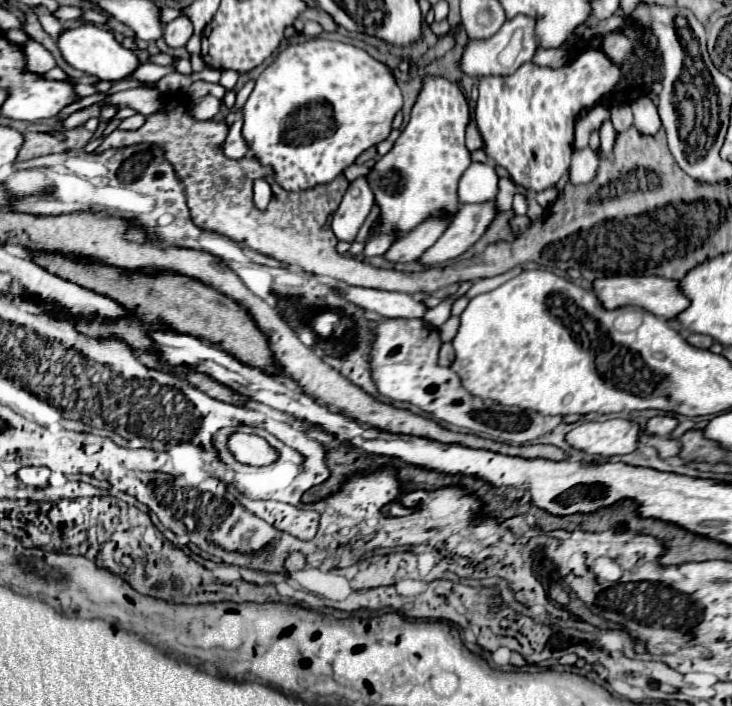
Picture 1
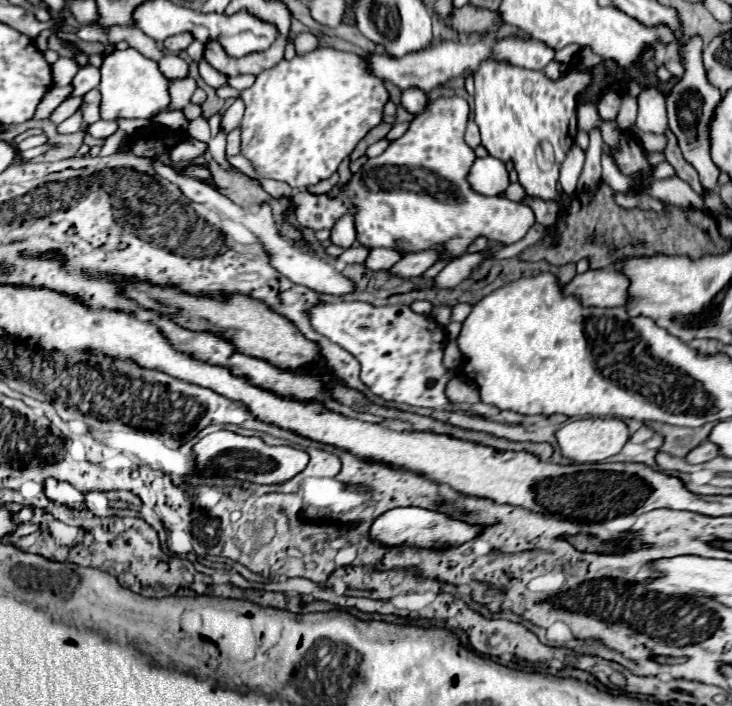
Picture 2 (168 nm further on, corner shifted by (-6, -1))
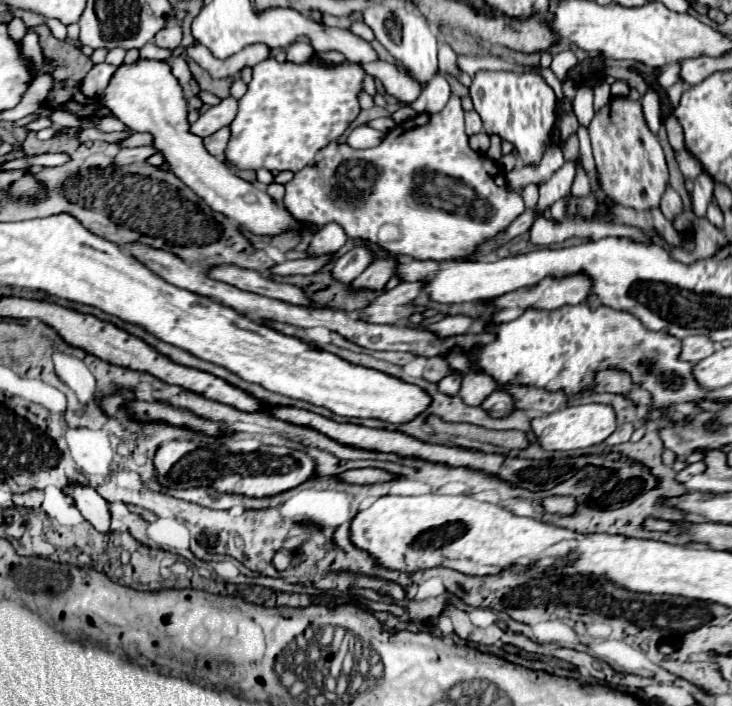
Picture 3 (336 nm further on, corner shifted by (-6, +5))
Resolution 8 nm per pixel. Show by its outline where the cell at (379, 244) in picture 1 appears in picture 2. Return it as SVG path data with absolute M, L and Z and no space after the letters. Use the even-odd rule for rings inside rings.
M364 245L350 247L338 259L344 261L344 263L364 263L364 259L368 259L368 251L370 251L370 247L364 247Z

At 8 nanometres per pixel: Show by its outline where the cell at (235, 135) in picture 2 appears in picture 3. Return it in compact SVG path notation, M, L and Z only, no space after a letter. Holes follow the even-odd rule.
M222 127L218 129L216 133L204 137L204 147L208 149L208 153L212 153L214 157L222 157L224 155L224 149L228 145L228 139L230 139L230 129L228 127Z

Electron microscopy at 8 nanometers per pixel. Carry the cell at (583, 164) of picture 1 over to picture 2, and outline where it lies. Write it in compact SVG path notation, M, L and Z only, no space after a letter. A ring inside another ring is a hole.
M574 145L568 153L568 157L564 159L562 169L560 169L560 185L562 185L564 193L574 195L582 167L584 167L584 159L586 159L586 153L578 145Z

